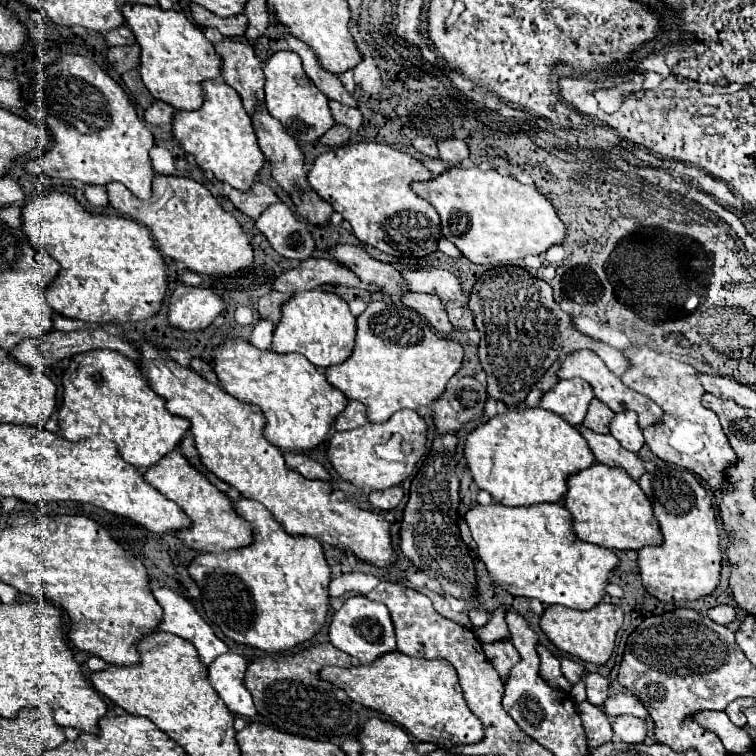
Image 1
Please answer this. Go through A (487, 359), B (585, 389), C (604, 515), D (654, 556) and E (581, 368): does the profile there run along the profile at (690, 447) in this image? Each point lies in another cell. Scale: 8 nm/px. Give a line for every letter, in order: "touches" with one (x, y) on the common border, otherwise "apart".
A: touches (629, 364)
B: apart
C: apart
D: touches (686, 469)
E: touches (650, 399)

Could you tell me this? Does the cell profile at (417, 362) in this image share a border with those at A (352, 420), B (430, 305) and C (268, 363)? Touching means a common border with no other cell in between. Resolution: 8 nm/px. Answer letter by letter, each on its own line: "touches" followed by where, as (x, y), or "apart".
A: touches (364, 407)
B: touches (424, 319)
C: touches (334, 385)

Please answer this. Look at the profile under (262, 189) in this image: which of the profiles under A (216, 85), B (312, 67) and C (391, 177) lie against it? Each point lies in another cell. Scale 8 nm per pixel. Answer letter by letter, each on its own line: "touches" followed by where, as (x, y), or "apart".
A: touches (245, 190)
B: apart
C: apart

